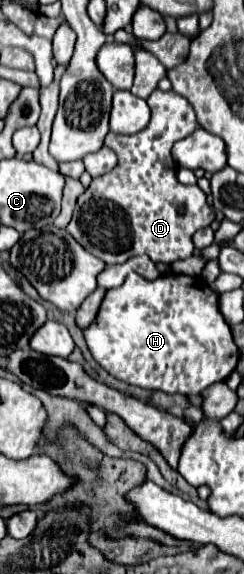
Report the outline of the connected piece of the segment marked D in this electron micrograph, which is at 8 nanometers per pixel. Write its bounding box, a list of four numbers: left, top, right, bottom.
[68,89,216,265]

